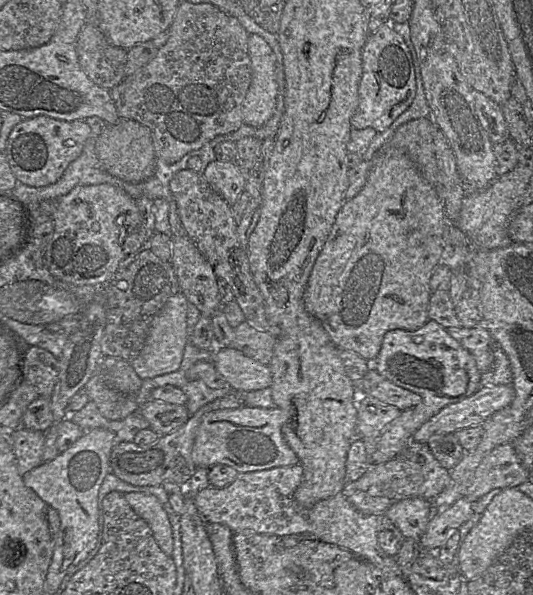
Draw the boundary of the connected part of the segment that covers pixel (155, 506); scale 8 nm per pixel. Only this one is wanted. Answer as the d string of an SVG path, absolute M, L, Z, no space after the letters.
M138 492L124 493L133 511L147 522L159 548L167 555L173 552L172 527L160 501L153 495Z

